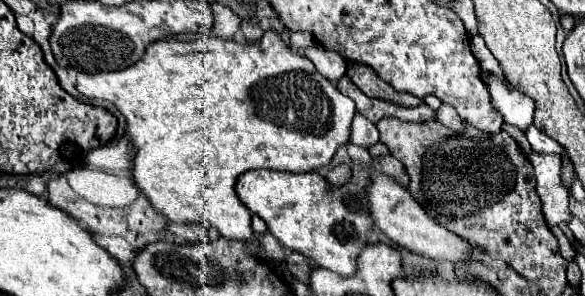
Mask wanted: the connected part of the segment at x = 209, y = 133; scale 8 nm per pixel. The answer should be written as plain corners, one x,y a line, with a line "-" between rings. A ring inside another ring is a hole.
264,32
262,40
258,40
254,44
236,44
234,40
224,40
224,38
216,38
216,36
208,36
208,38
202,38
202,40
196,40
196,42
176,42
176,40
152,42
146,48
146,54
136,64
132,64
132,66
128,66
124,70
104,72
104,74
78,74
76,88
86,98
100,98
100,100
112,102
124,114
124,118
128,122
128,140
130,140
130,146
134,150
134,156
132,156
132,178
134,178
134,184
138,186
138,190
148,198
148,202
152,204
152,208
156,212
160,212
170,222
196,224
200,220
206,220
206,222
210,222
210,226
214,226
220,232
222,238
226,238
226,240
242,240
242,242
250,240
254,236
254,232
250,228
250,216
252,214
238,200
238,196
234,192
234,184
236,184
238,176
248,170
258,170
258,168
301,173
328,166
332,156
334,156
334,152
336,152
336,148
350,140
352,118
354,118
354,112
356,112
356,106
354,106
354,102
348,96
344,96
330,80
326,80
314,68
314,64
308,58
304,58
300,54
294,54
280,40
280,36
274,34
274,32

